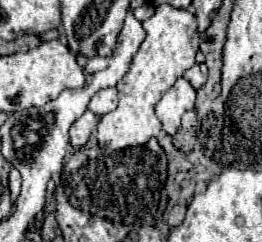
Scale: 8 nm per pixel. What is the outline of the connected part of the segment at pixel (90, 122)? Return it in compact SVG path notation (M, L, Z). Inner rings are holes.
M87 110L81 118L77 118L77 120L73 122L73 126L71 126L71 130L69 130L73 148L79 148L79 146L83 146L83 144L89 140L89 136L91 136L93 128L97 126L97 122L99 122L99 116L93 114L91 110Z

